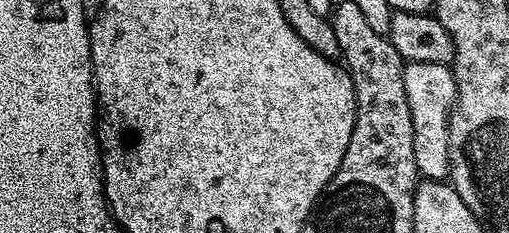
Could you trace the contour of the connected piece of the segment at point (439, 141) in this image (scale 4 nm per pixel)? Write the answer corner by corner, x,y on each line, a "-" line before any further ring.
417,61
404,66
403,80
405,97
409,97
409,117
413,117
413,157
420,176
423,179
446,180
451,173
449,125
457,97
455,72
445,63

